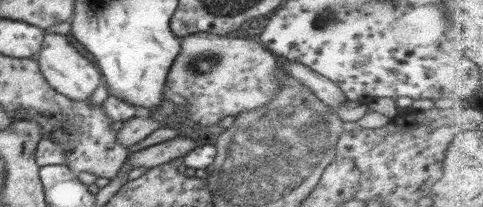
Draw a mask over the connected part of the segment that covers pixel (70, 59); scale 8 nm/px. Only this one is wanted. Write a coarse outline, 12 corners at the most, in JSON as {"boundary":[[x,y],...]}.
{"boundary":[[44,34],[37,62],[48,84],[75,101],[103,83],[62,34]]}

